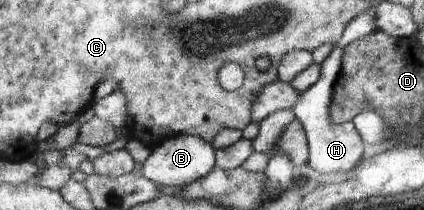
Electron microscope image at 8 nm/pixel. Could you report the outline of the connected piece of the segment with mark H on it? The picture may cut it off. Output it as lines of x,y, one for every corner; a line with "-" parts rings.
334,44
324,61
319,63
319,78
296,98
296,103
291,105
290,109
305,133
308,148
307,169
322,175
336,171
350,171
354,165
357,165
362,155
363,141
352,122
332,123
327,110
331,87
338,77
342,54
343,49
338,44

